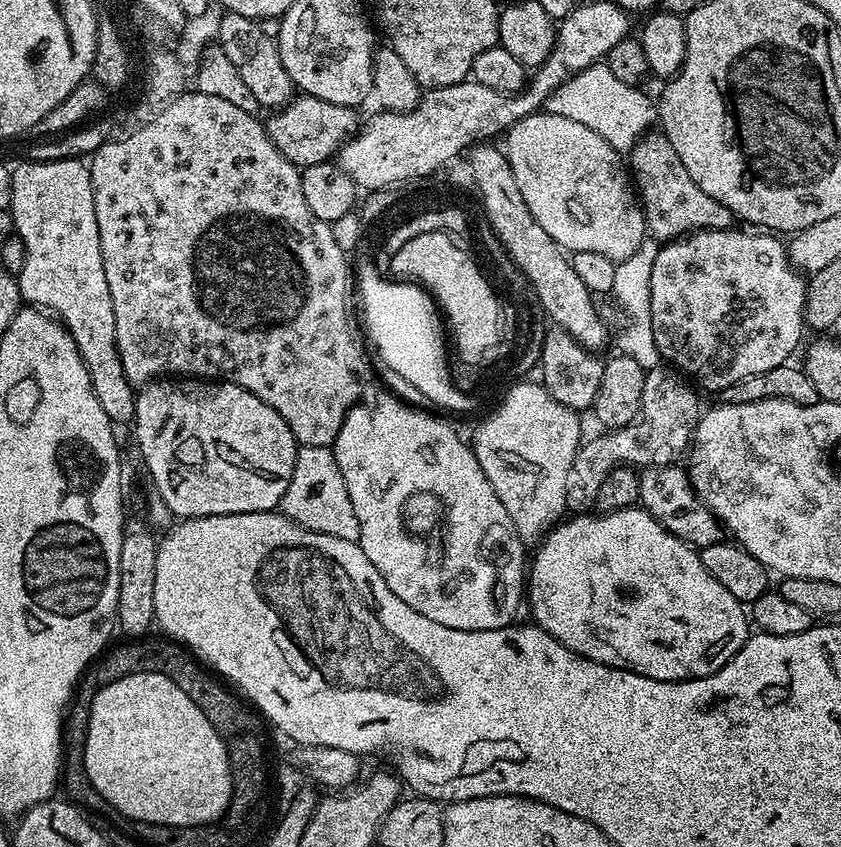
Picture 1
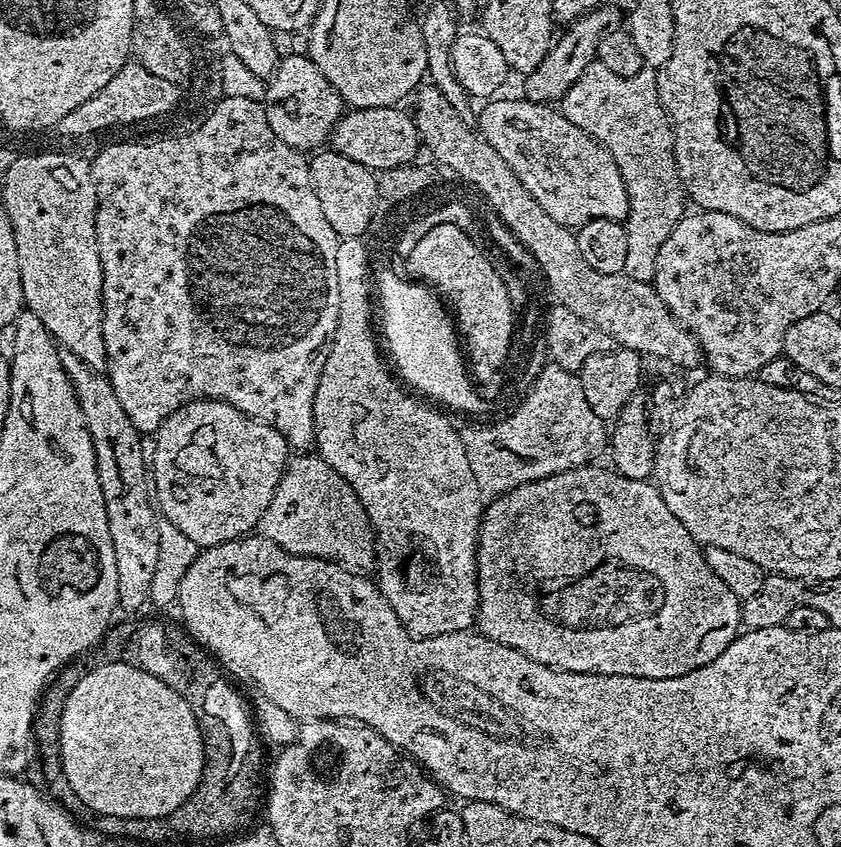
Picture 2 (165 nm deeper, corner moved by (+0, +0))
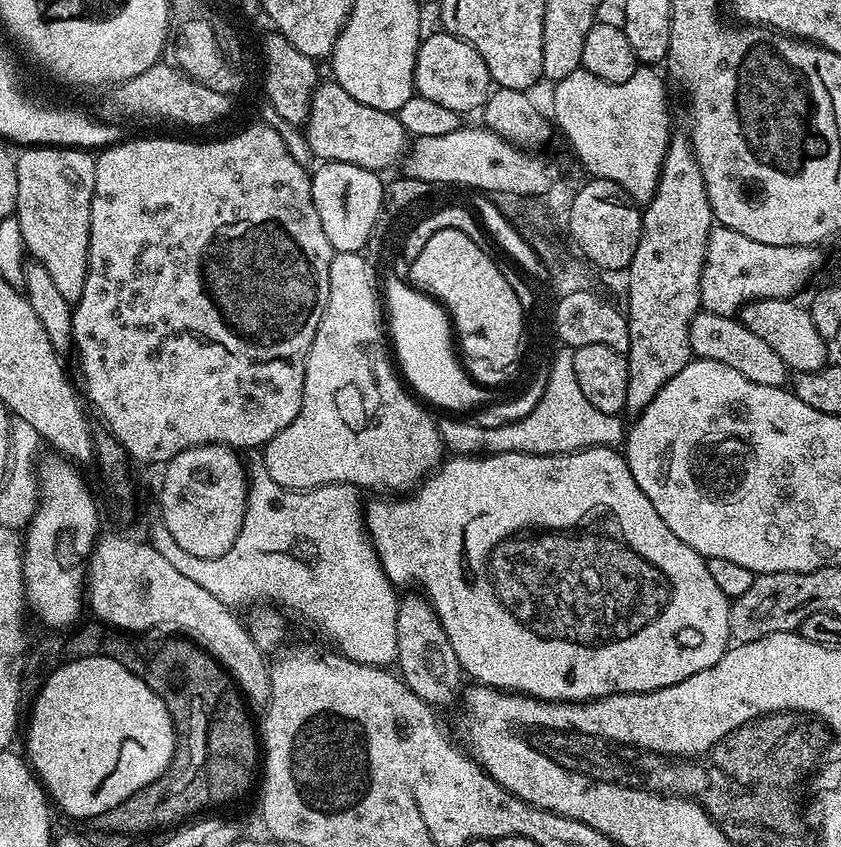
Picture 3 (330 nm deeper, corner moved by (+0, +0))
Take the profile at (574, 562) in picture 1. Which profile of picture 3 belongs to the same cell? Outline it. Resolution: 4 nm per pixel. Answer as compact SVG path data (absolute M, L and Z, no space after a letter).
M584 448L581 452L559 452L553 456L543 456L542 454L526 454L525 452L494 452L491 454L477 454L474 456L453 455L445 459L435 472L424 477L422 483L415 490L401 495L399 498L372 498L367 501L364 510L364 522L368 526L368 535L372 538L372 545L386 578L397 589L403 590L411 584L417 584L417 589L422 590L423 595L432 601L432 609L438 614L442 622L442 630L446 630L446 638L450 638L450 646L454 646L454 654L458 658L461 669L465 673L469 672L475 683L485 684L487 688L498 688L506 692L518 692L522 696L533 696L535 700L562 700L565 702L583 702L585 700L597 700L603 696L613 696L614 694L626 694L627 692L653 692L666 686L674 686L690 674L698 674L698 670L706 670L722 658L722 654L730 647L730 637L728 634L728 610L730 598L718 590L718 585L714 583L714 578L708 569L707 559L699 556L666 522L662 522L658 510L654 510L650 498L642 494L638 482L634 482L634 474L630 474L630 466L623 455L615 448Z

